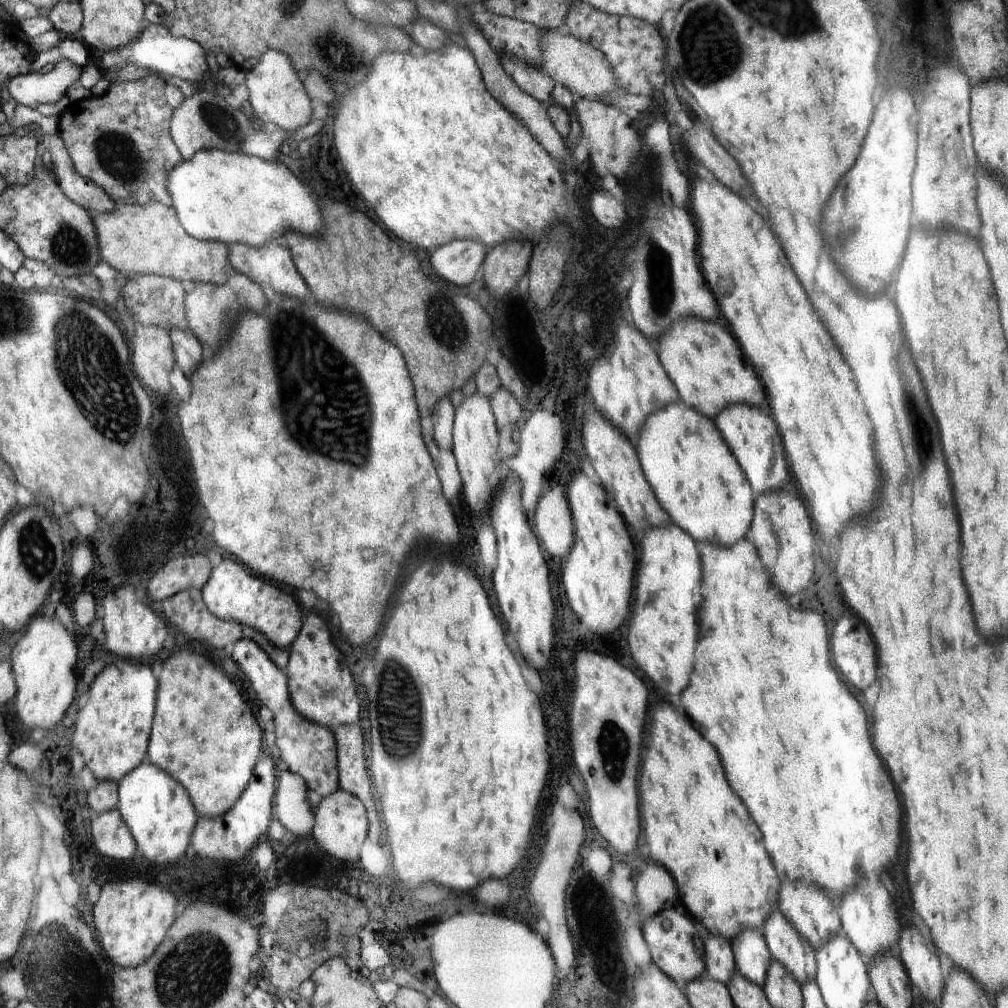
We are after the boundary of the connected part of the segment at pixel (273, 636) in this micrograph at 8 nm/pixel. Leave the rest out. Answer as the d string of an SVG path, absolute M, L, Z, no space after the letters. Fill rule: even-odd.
M230 558L222 559L222 563L211 570L201 595L208 610L220 620L234 621L258 629L275 647L288 652L302 626L298 604L290 594L280 592L270 580L258 577L242 566L242 563Z

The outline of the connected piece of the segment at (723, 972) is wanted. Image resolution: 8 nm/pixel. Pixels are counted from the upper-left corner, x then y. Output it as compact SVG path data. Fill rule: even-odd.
M709 934L705 940L705 971L712 980L727 985L735 971L735 960L731 942L723 937Z

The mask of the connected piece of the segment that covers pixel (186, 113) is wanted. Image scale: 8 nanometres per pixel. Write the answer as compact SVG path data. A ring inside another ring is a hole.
M197 90L190 98L173 110L170 132L178 152L189 161L202 149L220 149L227 153L242 153L242 143L252 130L250 120L240 109L234 110L224 96L211 90Z

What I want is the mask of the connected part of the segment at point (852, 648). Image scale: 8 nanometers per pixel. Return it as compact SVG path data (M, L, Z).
M844 616L838 620L832 634L832 652L848 684L864 692L876 682L876 648L860 618Z

